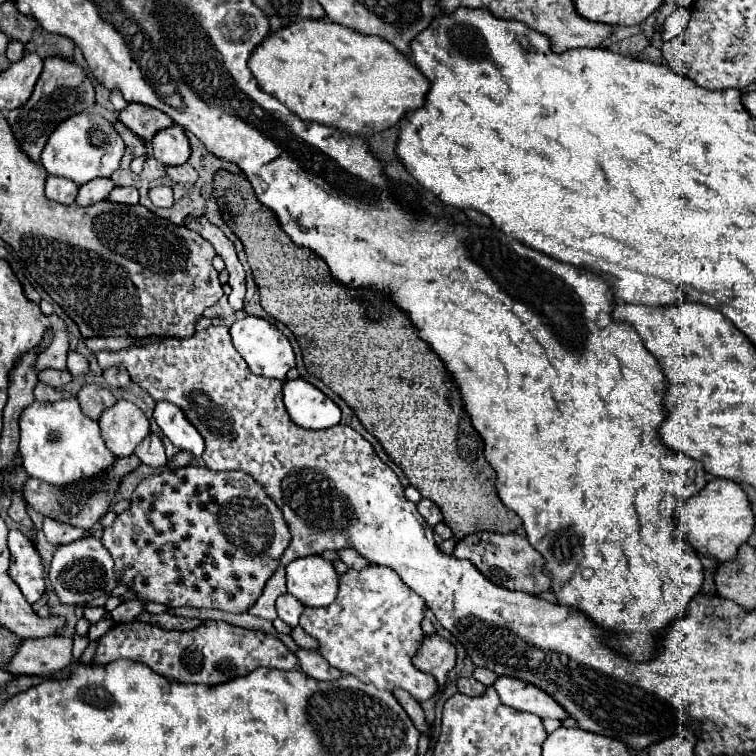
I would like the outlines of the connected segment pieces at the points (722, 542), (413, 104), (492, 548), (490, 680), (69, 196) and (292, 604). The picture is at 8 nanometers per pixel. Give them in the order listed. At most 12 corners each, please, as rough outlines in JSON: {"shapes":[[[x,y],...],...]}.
{"shapes":[[[711,480],[677,510],[677,538],[729,562],[755,524],[737,482]],[[267,34],[249,70],[301,120],[371,136],[429,82],[379,36]],[[477,532],[453,556],[493,584],[541,594],[553,578],[525,536]],[[477,667],[473,677],[488,687],[498,676],[489,669]],[[47,176],[45,196],[73,204],[79,186],[59,176]],[[281,594],[275,602],[277,616],[291,628],[299,624],[305,606],[291,594]]]}

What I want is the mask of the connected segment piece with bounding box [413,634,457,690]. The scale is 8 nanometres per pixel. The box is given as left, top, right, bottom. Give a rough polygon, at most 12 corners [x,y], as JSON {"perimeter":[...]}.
{"perimeter":[[425,636],[413,666],[435,676],[443,690],[457,650],[441,636]]}

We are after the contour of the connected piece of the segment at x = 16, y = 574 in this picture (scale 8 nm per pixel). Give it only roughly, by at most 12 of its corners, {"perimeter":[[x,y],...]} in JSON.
{"perimeter":[[9,530],[9,576],[27,602],[47,584],[41,554],[21,530]]}

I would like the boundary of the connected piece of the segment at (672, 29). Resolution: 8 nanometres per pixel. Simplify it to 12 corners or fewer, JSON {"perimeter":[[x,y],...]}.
{"perimeter":[[677,8],[663,22],[663,40],[677,38],[689,22],[689,10]]}

